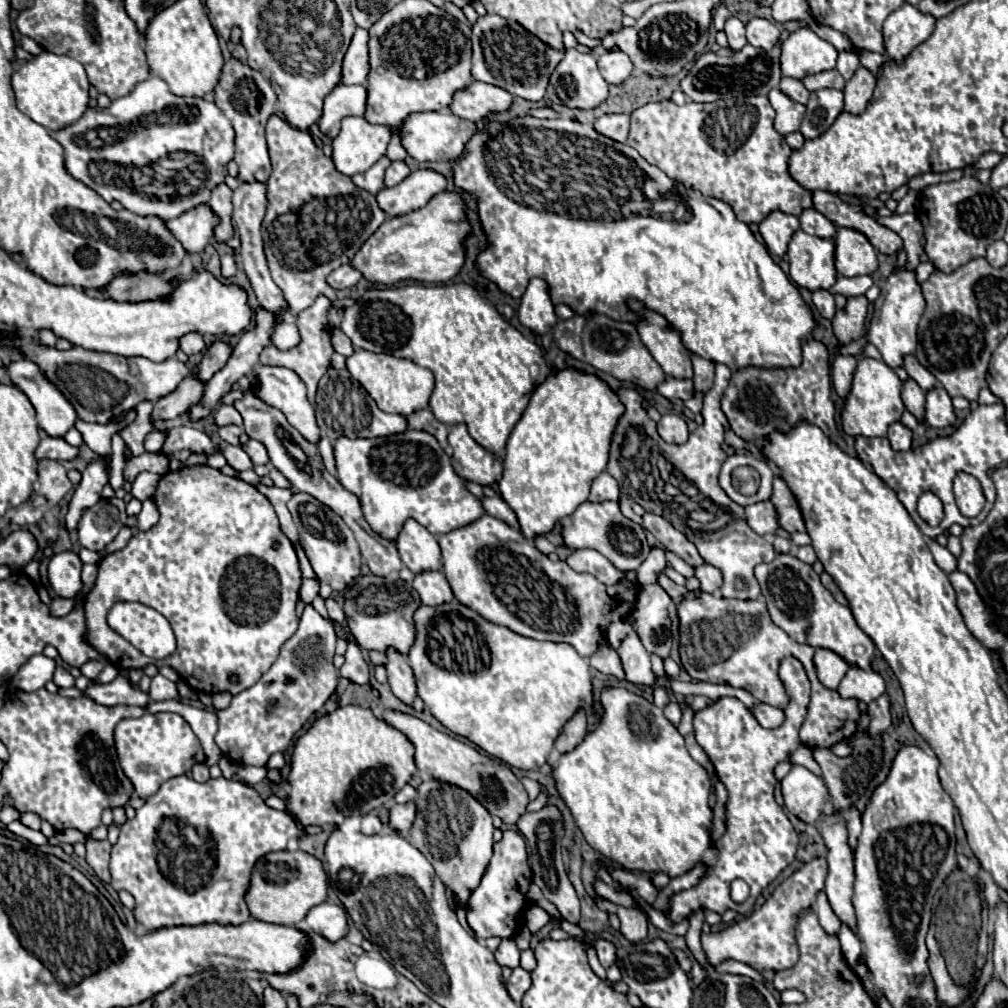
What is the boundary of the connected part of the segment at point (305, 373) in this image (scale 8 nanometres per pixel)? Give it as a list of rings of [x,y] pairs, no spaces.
[[[320,296],[310,308],[306,308],[298,314],[298,330],[300,330],[300,338],[302,338],[302,344],[298,344],[298,348],[292,348],[290,352],[278,352],[274,346],[266,346],[260,354],[260,364],[284,366],[284,368],[294,370],[302,378],[302,382],[306,384],[308,400],[312,404],[314,404],[318,382],[324,376],[324,372],[330,368],[330,356],[334,352],[334,348],[330,344],[330,326],[328,326],[328,320],[326,320],[328,308],[330,308],[330,300],[326,296]]]

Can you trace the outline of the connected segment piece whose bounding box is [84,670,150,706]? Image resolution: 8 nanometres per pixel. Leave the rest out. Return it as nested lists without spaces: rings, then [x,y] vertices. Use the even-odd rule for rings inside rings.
[[[124,670],[118,672],[118,676],[110,684],[94,684],[84,690],[84,694],[98,704],[106,706],[116,706],[116,704],[128,704],[128,706],[146,706],[148,704],[148,694],[142,692],[140,688],[134,688],[132,682],[122,674]]]

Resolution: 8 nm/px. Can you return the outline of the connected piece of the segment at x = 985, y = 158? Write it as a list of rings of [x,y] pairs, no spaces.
[[[986,152],[986,154],[982,154],[982,156],[976,160],[974,168],[976,168],[976,170],[992,170],[1000,160],[1002,160],[1000,154],[996,154],[996,152]]]

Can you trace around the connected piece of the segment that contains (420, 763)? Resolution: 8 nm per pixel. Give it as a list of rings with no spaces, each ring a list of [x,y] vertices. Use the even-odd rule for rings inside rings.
[[[386,710],[378,718],[384,720],[386,724],[390,724],[392,728],[400,730],[414,744],[414,748],[416,748],[416,768],[420,772],[424,772],[428,778],[438,780],[438,782],[446,782],[450,786],[458,786],[458,788],[470,792],[474,798],[478,798],[484,804],[484,808],[492,816],[500,816],[504,824],[510,824],[510,826],[516,824],[518,816],[522,816],[526,812],[526,804],[528,804],[526,790],[524,790],[522,782],[514,776],[514,772],[508,766],[504,766],[502,762],[492,760],[486,754],[480,754],[476,748],[472,748],[472,746],[456,740],[454,736],[448,736],[448,734],[436,730],[434,726],[430,726],[428,722],[424,722],[424,720],[420,720],[420,718],[412,716],[412,714],[398,712],[398,710]],[[486,776],[492,776],[492,778],[500,780],[502,790],[506,794],[506,802],[502,802],[502,804],[496,802],[494,804],[494,802],[490,802],[490,800],[486,800],[486,798],[480,796],[480,792],[484,788],[484,778]]]

